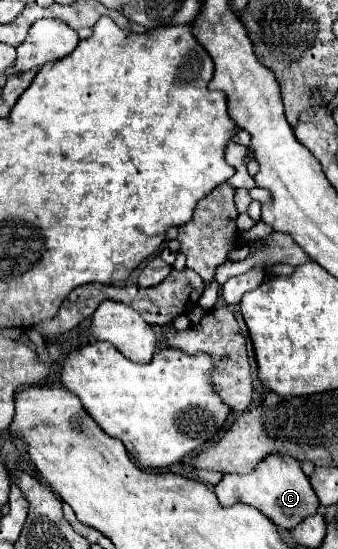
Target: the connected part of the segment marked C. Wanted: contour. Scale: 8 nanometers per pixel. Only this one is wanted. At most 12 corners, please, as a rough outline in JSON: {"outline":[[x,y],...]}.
{"outline":[[269,456],[215,486],[221,506],[249,504],[285,530],[319,510],[291,456]]}

